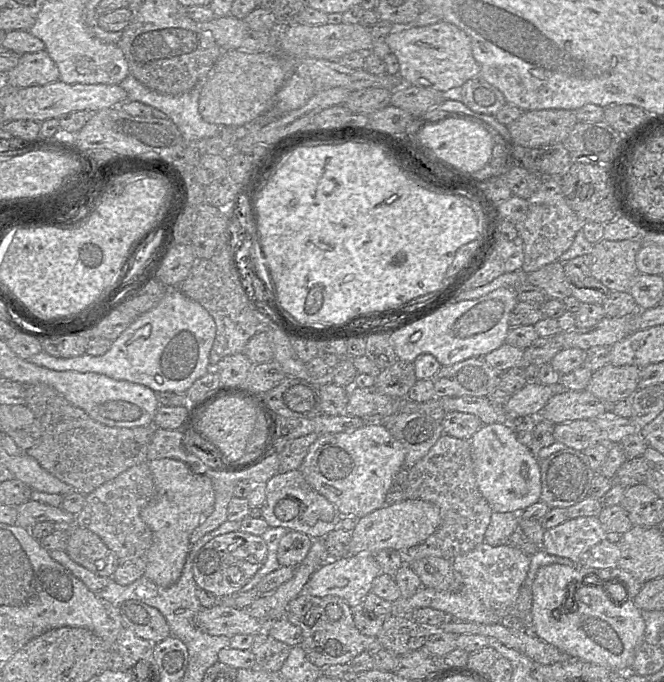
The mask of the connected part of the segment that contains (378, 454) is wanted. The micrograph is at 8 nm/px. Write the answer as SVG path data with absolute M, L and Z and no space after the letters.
M380 421L339 433L325 433L309 446L299 470L310 486L334 504L342 516L362 518L385 505L394 478L403 468L405 449Z

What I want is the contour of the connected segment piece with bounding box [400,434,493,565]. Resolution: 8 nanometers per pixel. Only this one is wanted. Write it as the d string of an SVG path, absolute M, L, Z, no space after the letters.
M442 434L429 452L408 471L403 493L405 499L431 502L440 511L437 529L424 542L400 550L403 565L432 556L452 561L484 542L493 511L476 485L470 441Z

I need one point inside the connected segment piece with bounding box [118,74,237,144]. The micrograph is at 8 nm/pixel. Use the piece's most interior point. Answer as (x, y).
(182, 109)

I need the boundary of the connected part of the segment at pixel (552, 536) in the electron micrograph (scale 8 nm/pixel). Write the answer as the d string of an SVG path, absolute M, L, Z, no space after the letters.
M597 516L567 519L545 530L542 549L550 555L567 558L579 564L581 556L606 537Z

